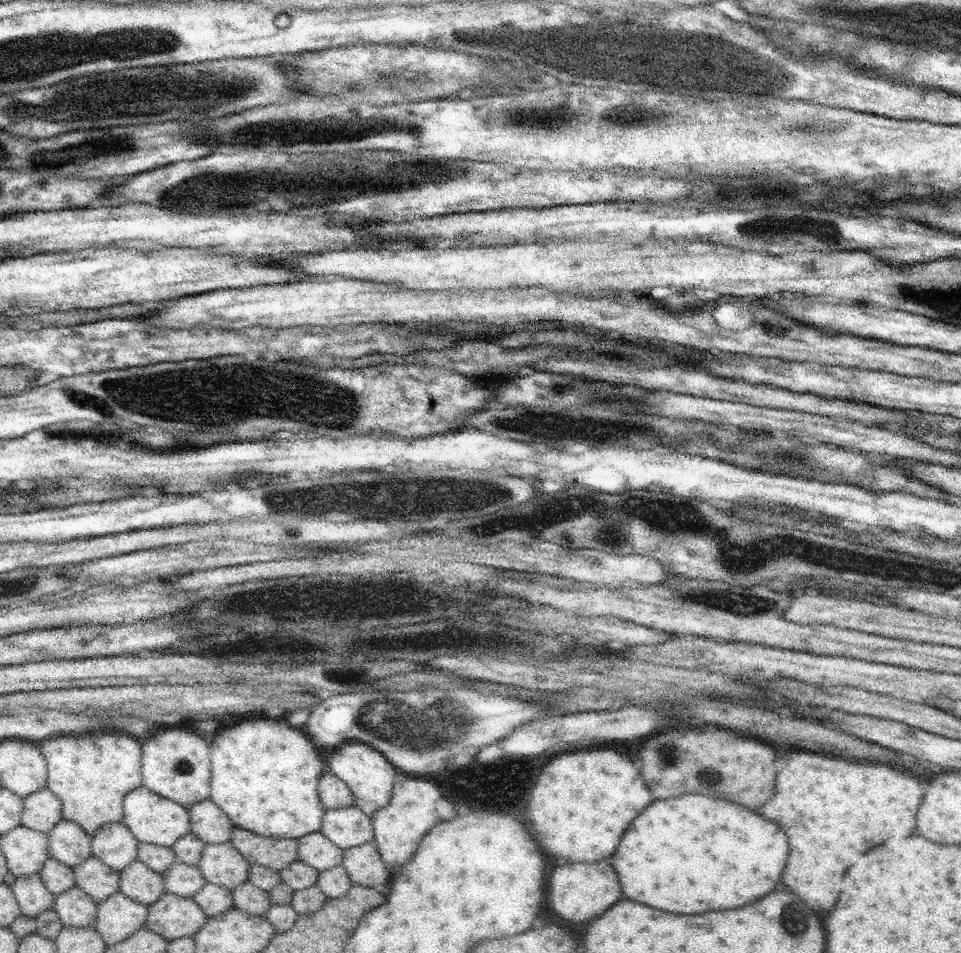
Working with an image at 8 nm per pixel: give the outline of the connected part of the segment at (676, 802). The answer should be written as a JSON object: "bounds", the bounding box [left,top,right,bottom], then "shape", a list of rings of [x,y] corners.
{"bounds":[612,796,788,914],"shape":[[[676,796],[668,800],[656,800],[644,810],[640,812],[640,816],[636,816],[630,823],[628,830],[624,833],[624,838],[614,854],[612,866],[618,874],[620,886],[622,886],[622,894],[624,898],[630,898],[634,902],[658,908],[662,912],[674,912],[674,914],[704,914],[704,912],[712,912],[712,910],[728,910],[728,908],[742,908],[746,904],[752,904],[760,898],[764,898],[766,894],[770,894],[780,880],[782,868],[786,866],[788,860],[788,842],[784,838],[784,832],[780,832],[780,828],[776,828],[776,824],[768,822],[766,818],[762,818],[756,812],[748,812],[746,808],[740,808],[736,804],[730,804],[726,800],[712,800],[708,796]]]}

